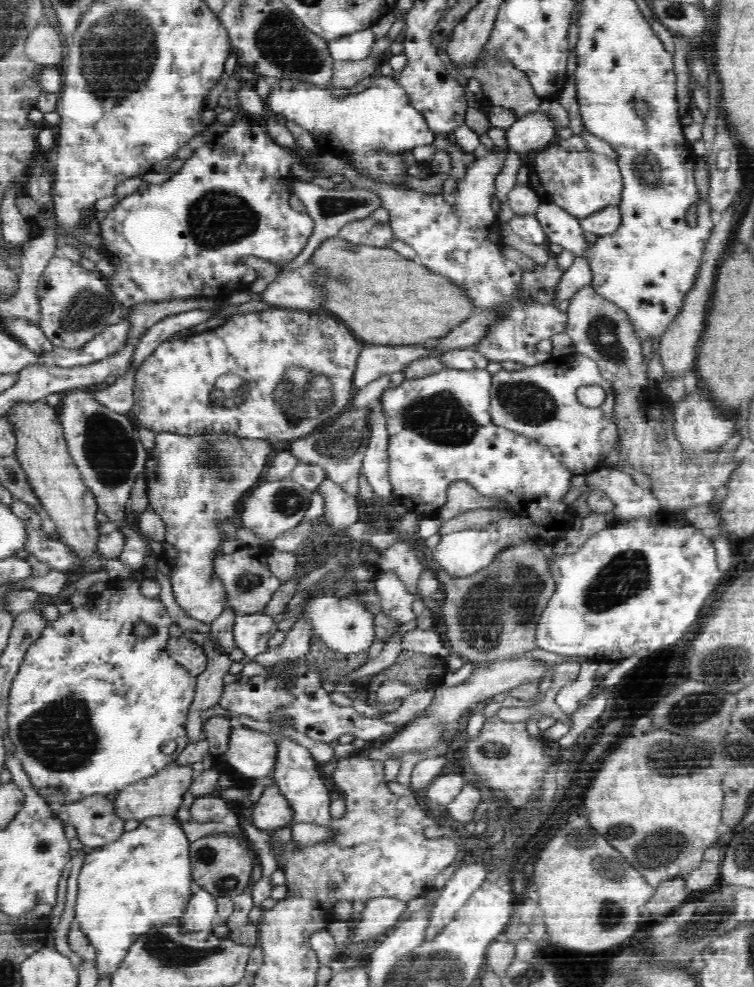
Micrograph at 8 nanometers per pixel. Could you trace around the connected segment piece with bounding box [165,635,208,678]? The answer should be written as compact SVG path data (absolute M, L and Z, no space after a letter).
M184 635L170 637L165 649L170 658L177 660L180 666L196 678L207 668L207 656L203 646L199 646Z

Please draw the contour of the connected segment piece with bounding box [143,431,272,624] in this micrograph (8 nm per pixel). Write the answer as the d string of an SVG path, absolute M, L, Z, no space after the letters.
M172 431L156 433L155 443L147 454L143 475L150 508L166 524L166 540L161 542L164 554L159 559L170 568L168 577L175 602L185 615L211 624L227 608L228 597L212 565L224 542L224 532L218 524L230 520L228 516L236 516L240 508L238 500L259 484L272 446L268 440L246 440L234 434L185 436Z

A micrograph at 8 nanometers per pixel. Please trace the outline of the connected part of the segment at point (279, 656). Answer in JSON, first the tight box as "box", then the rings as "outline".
{"box":[251,615,314,666],"outline":[[[301,615],[287,632],[283,643],[275,648],[254,655],[251,660],[264,666],[274,666],[275,663],[286,662],[286,659],[304,658],[310,648],[314,631],[310,619]]]}

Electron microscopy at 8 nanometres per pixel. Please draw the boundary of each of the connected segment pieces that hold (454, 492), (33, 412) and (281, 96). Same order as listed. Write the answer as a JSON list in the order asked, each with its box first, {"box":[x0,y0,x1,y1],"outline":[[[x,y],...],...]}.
[{"box":[435,480,498,521],"outline":[[[465,480],[454,481],[447,490],[447,501],[435,513],[440,521],[452,521],[458,514],[476,509],[489,509],[498,506],[498,500],[486,500],[476,489]]]},{"box":[3,400,104,575],"outline":[[[45,400],[16,403],[3,417],[10,422],[16,438],[15,456],[32,485],[32,491],[40,499],[40,504],[56,524],[56,538],[68,545],[80,559],[79,575],[104,569],[104,558],[95,551],[104,529],[96,520],[99,510],[95,496],[84,484],[81,473],[74,465],[63,436],[58,408],[49,406]]]},{"box":[268,74,437,186],"outline":[[[377,74],[372,78],[370,87],[362,92],[336,98],[330,94],[330,88],[322,88],[310,83],[300,82],[294,79],[273,78],[271,92],[268,95],[269,107],[276,115],[281,114],[287,120],[293,121],[308,130],[318,144],[318,150],[342,156],[356,172],[372,181],[384,182],[394,186],[404,186],[408,180],[406,166],[402,156],[406,152],[412,152],[416,146],[430,144],[437,137],[430,130],[429,122],[426,121],[422,111],[416,110],[408,98],[404,87],[394,76],[382,76]]]}]

